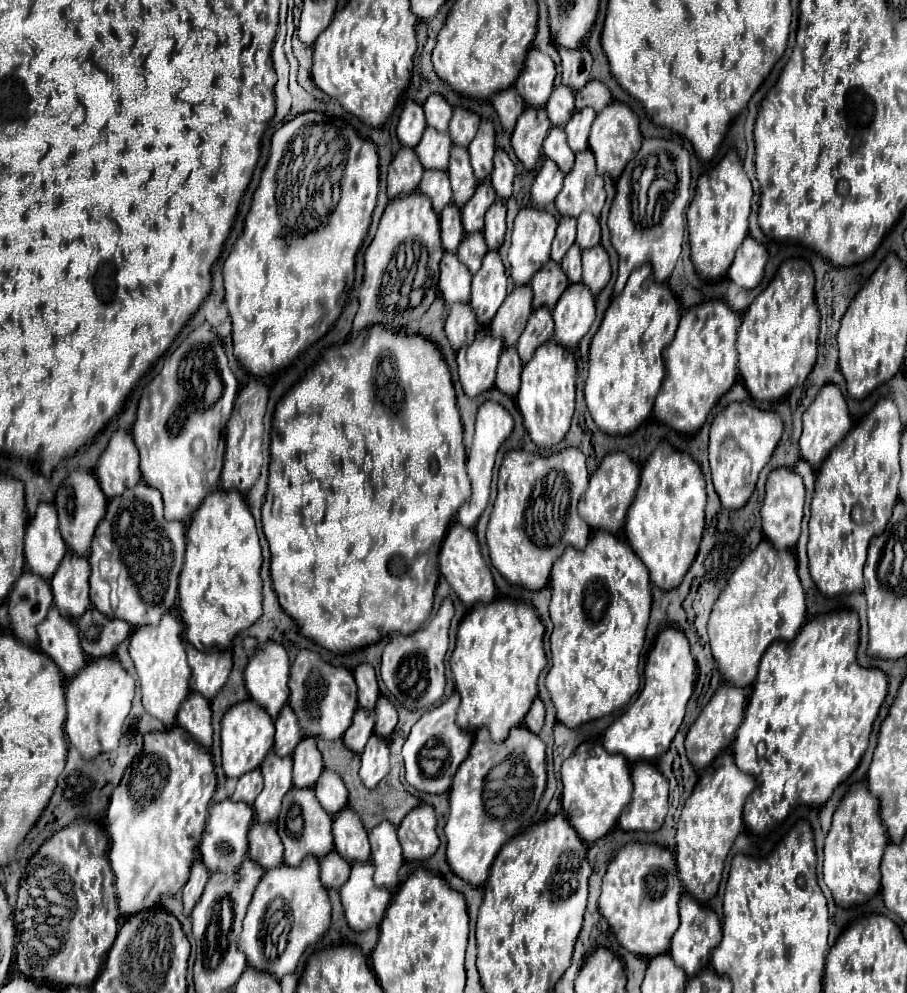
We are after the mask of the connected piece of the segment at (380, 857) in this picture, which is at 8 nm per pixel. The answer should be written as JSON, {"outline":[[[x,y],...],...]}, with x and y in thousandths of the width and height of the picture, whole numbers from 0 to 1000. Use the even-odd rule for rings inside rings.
{"outline":[[[423,826],[406,836],[406,846],[410,852],[410,868],[415,872],[412,890],[434,896],[439,890],[437,878],[445,868],[441,848],[437,844],[437,832]]]}

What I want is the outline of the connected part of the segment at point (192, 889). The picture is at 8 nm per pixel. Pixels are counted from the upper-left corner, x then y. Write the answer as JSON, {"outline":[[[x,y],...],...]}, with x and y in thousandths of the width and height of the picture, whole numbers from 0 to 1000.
{"outline":[[[216,864],[212,874],[209,874],[209,884],[207,884],[205,892],[203,892],[203,918],[205,920],[209,920],[212,914],[216,912],[216,908],[221,906],[223,896],[225,896],[227,888],[229,888],[229,882],[232,882],[232,878],[223,870],[223,866]]]}

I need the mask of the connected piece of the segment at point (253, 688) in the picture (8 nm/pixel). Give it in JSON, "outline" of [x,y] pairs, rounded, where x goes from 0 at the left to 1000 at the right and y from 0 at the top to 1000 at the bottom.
{"outline":[[[293,647],[282,655],[269,675],[269,689],[276,703],[289,711],[300,723],[318,705],[320,665],[315,655],[304,647]]]}

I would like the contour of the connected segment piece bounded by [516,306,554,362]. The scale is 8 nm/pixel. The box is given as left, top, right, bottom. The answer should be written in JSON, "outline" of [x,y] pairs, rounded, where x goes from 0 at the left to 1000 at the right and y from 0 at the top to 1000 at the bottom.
{"outline":[[[602,308],[591,310],[584,316],[584,322],[582,322],[576,338],[571,340],[571,346],[569,346],[576,365],[582,365],[587,361],[587,356],[591,354],[591,350],[606,342],[609,334],[611,334],[611,324],[609,324],[606,310],[602,310]]]}

